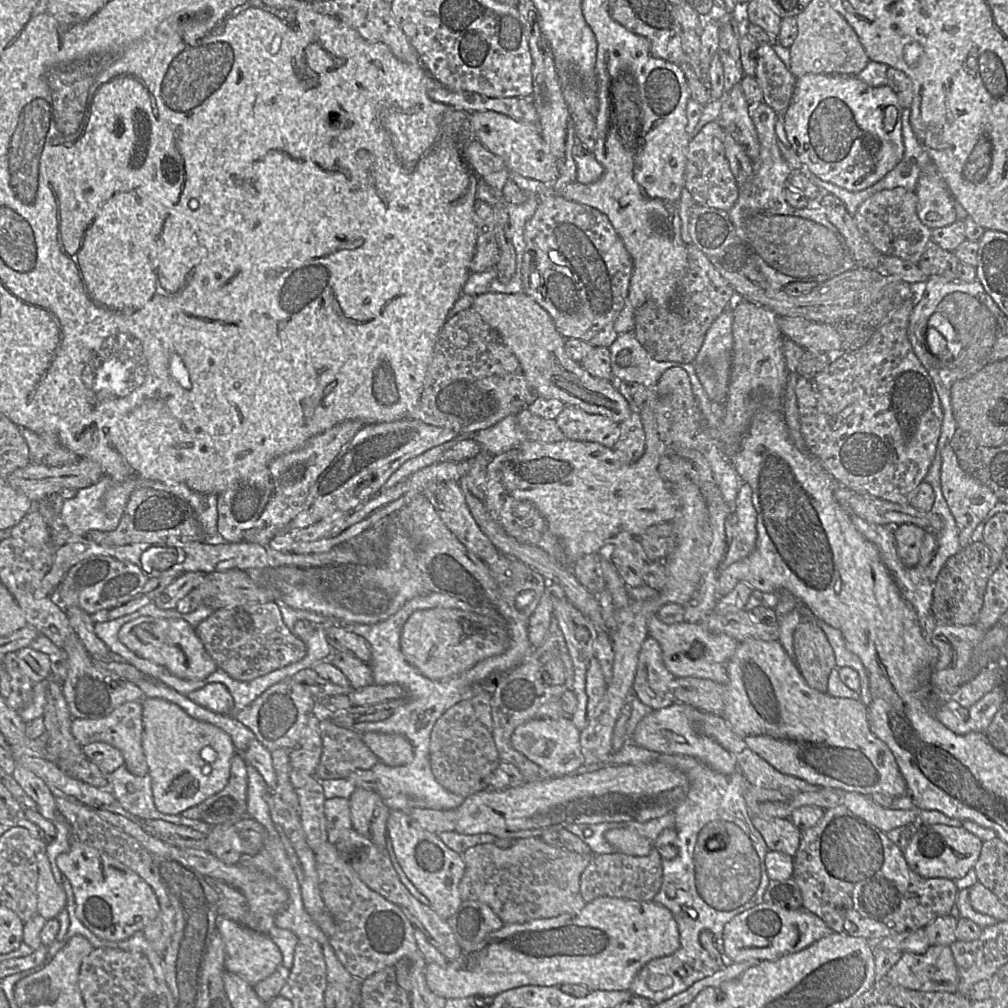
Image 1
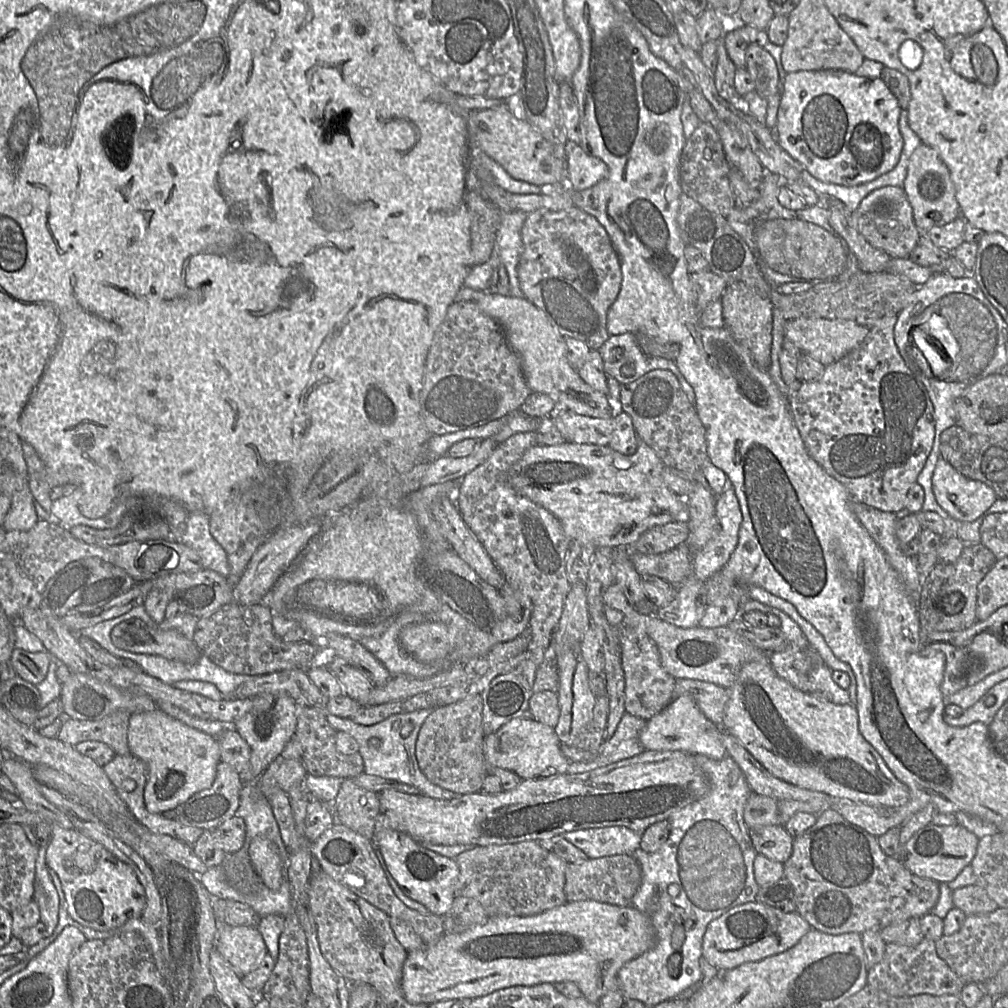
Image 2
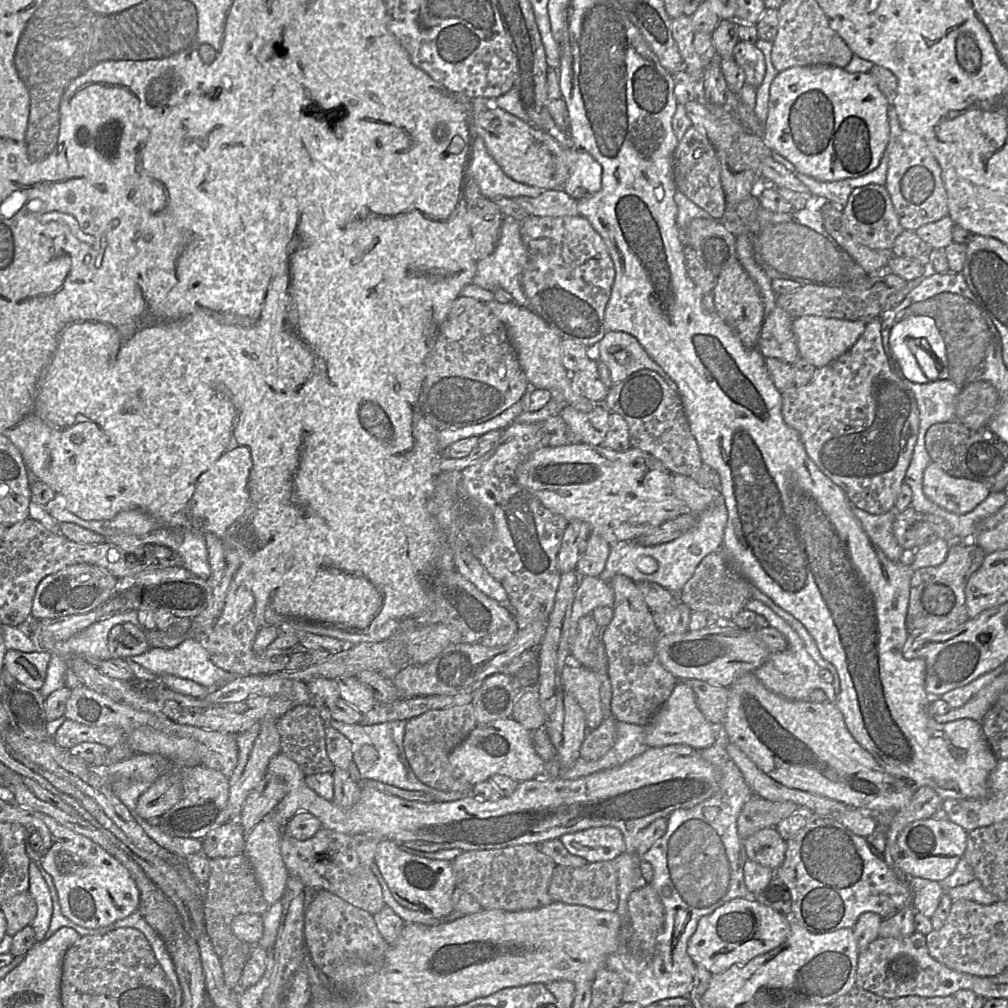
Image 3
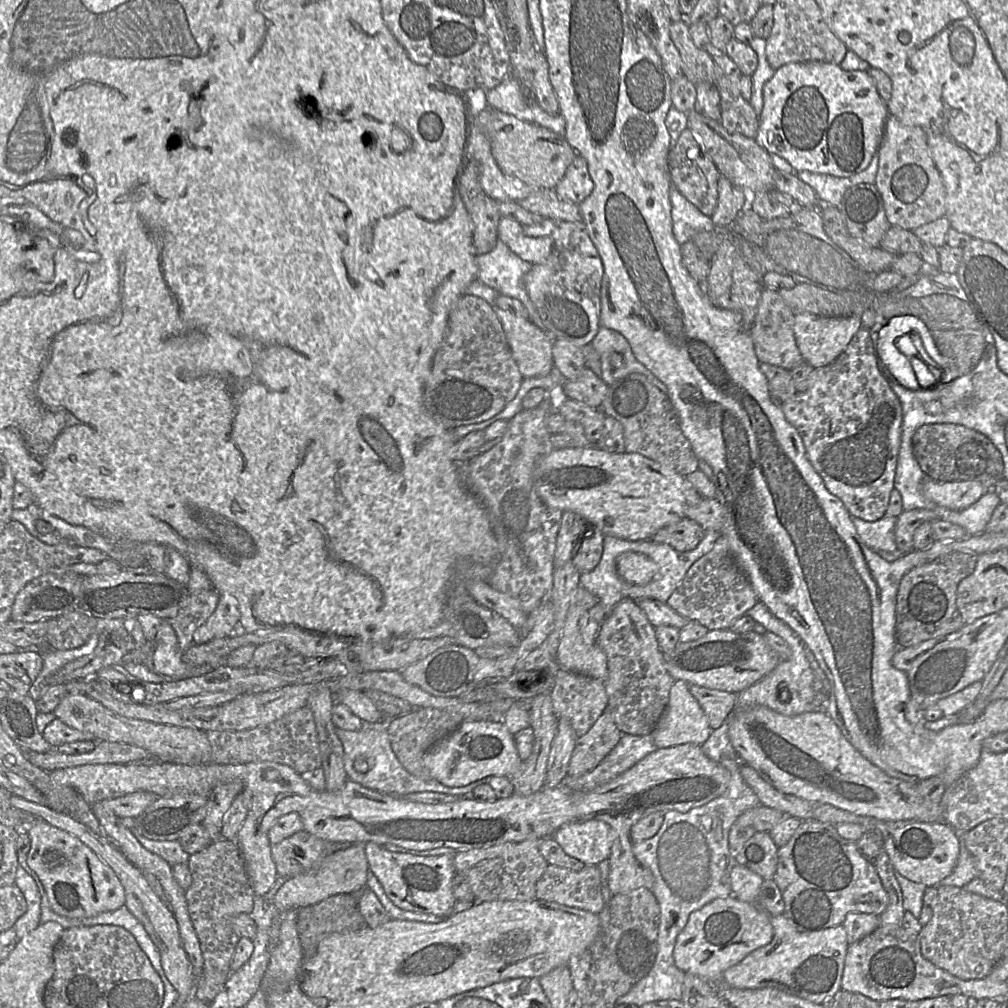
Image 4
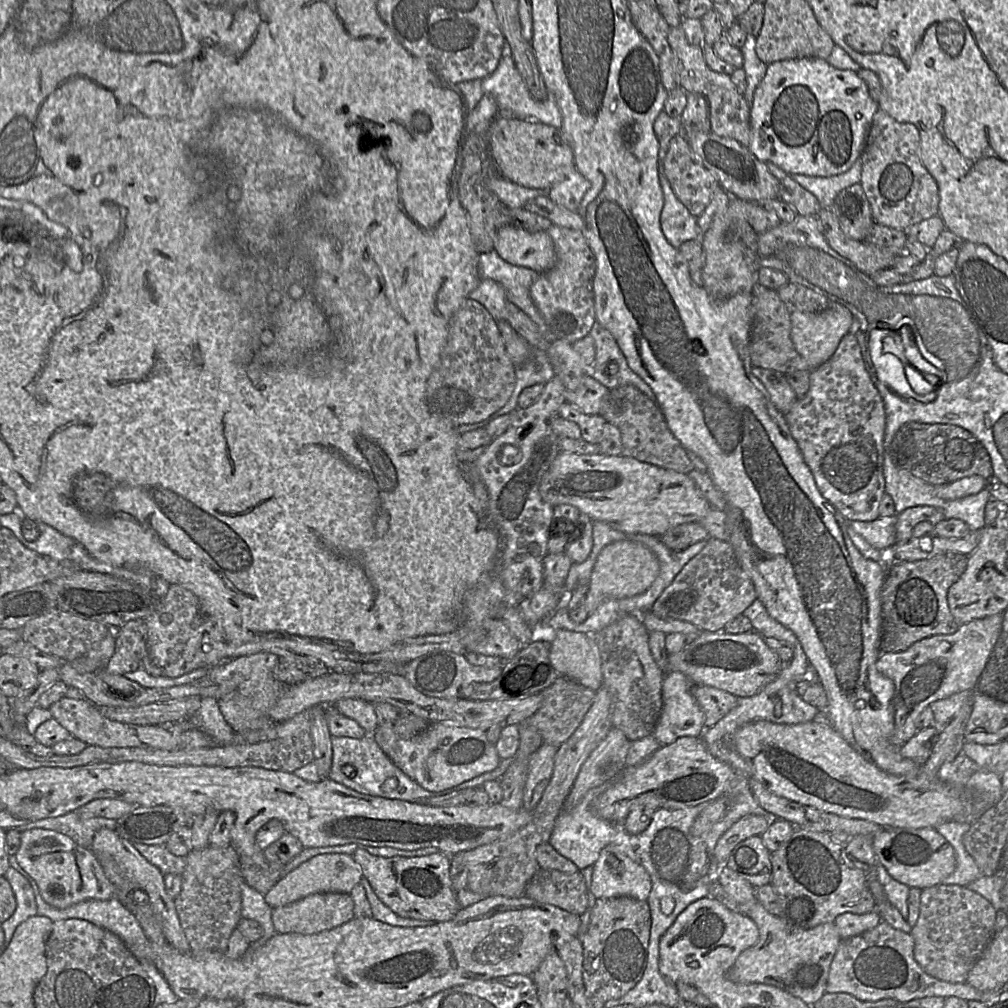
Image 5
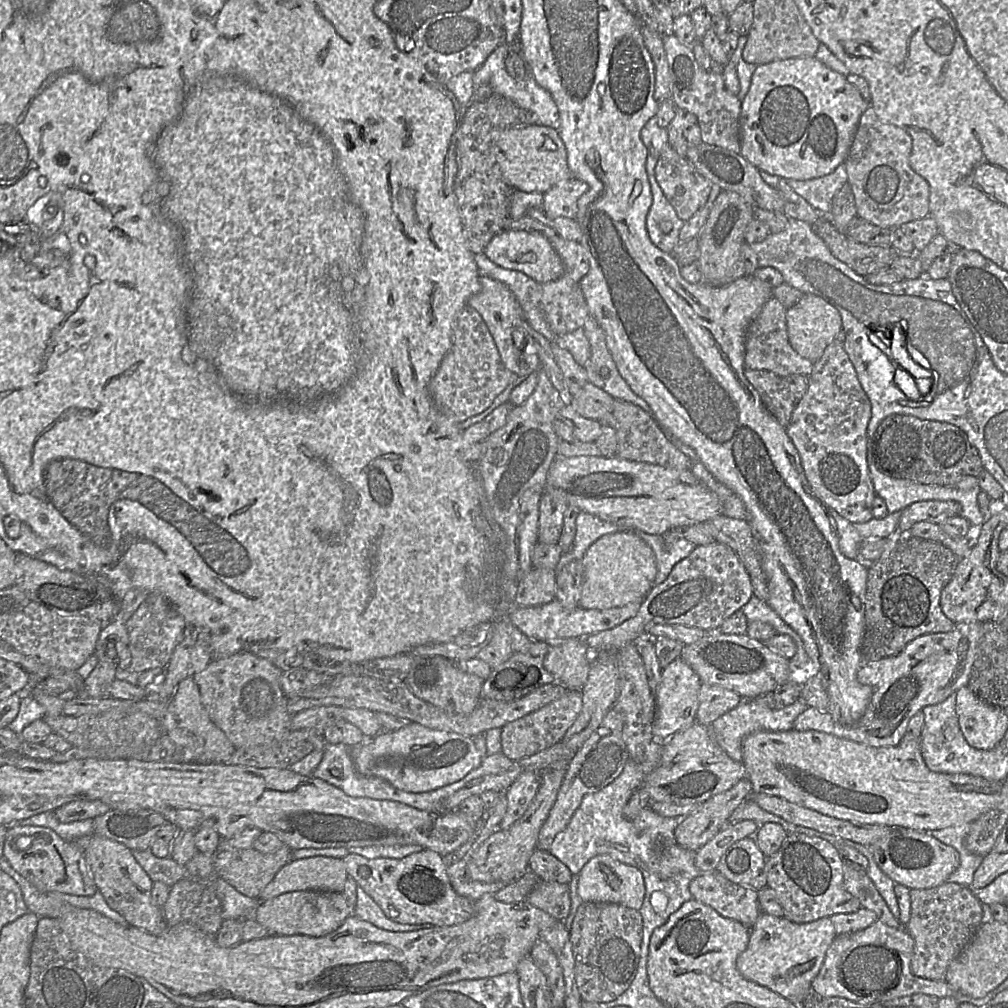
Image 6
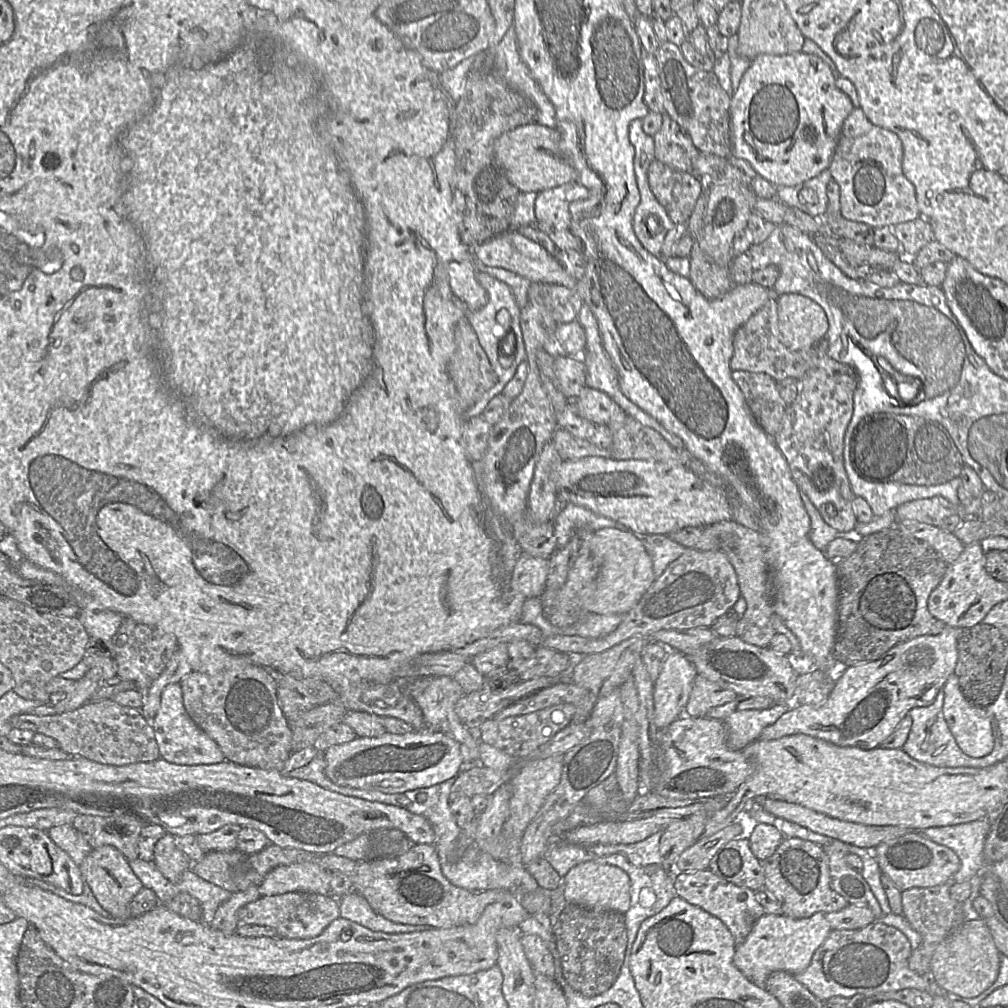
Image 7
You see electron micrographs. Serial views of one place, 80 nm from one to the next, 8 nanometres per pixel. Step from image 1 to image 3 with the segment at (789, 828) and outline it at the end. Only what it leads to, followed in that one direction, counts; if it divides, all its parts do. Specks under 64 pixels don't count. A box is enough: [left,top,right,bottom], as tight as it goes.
[743,827,787,871]

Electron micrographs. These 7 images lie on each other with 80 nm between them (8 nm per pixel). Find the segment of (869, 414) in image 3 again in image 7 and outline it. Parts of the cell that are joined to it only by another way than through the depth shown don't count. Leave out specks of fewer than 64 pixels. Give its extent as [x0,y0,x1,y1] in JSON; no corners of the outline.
[774,339,857,533]

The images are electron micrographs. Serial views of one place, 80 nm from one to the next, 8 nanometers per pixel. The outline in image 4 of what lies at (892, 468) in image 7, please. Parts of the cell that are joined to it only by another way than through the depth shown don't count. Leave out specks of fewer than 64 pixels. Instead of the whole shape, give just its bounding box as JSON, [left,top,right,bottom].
[912,423,1004,489]

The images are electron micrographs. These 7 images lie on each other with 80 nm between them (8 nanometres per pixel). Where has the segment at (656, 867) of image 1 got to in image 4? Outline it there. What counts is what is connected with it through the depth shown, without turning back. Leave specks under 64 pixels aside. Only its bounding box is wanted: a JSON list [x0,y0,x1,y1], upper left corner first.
[536,860,610,914]

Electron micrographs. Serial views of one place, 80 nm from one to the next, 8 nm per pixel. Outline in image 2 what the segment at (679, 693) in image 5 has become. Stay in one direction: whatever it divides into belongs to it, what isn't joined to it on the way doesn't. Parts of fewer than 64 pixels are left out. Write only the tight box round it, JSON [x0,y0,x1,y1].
[639,695,727,760]

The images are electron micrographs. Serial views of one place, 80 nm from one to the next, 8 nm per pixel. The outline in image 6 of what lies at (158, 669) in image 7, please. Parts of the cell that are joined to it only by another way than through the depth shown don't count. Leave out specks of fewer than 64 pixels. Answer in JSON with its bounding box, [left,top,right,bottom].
[125,593,186,673]

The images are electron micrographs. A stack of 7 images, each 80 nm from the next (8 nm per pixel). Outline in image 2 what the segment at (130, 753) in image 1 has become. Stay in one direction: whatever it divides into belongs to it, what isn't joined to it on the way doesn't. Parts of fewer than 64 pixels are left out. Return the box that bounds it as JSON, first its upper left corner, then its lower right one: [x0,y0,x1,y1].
[56,709,131,755]

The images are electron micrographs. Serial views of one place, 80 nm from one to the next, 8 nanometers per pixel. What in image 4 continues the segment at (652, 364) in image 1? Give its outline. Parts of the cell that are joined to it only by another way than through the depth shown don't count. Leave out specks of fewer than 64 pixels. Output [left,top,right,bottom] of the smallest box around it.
[592,326,659,386]

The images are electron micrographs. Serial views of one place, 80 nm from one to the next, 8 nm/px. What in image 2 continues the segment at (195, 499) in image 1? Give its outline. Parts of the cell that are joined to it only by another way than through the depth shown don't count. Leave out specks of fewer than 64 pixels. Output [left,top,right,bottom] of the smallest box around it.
[168,512,229,575]

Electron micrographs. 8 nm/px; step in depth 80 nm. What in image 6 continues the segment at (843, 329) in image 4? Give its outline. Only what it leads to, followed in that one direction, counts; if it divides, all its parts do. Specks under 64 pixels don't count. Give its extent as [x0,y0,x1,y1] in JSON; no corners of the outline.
[786,294,842,363]

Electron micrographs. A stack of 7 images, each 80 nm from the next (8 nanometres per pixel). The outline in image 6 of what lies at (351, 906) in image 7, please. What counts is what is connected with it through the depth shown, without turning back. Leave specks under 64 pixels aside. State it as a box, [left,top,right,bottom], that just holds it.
[352,886,433,932]

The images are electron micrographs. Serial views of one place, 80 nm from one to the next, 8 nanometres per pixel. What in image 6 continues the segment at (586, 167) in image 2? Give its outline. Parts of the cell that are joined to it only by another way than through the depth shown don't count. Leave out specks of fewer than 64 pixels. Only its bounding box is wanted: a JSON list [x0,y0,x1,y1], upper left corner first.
[542,177,587,219]

